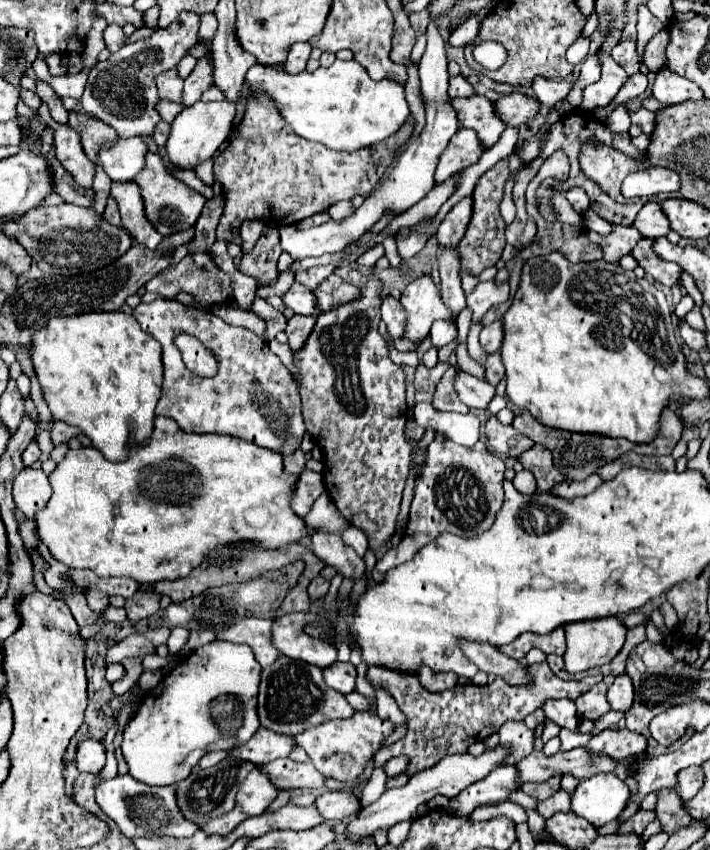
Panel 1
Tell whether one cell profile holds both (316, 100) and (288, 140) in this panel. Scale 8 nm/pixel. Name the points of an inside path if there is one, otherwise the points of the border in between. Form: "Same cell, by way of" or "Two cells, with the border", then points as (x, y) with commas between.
Two cells, with the border (269, 99), (278, 109), (282, 119), (289, 123), (300, 137), (308, 141), (322, 143), (323, 146), (331, 149)

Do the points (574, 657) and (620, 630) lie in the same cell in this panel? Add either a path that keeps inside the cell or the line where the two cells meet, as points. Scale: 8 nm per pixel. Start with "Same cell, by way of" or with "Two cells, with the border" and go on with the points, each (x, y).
Same cell, by way of (595, 638)

